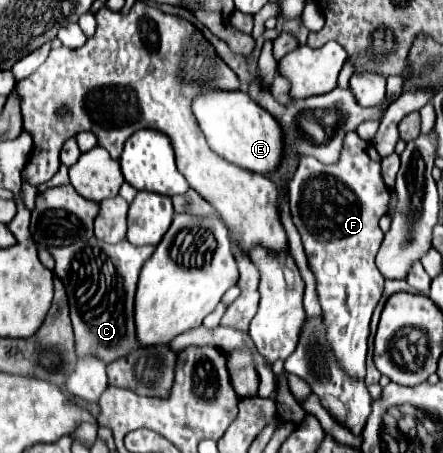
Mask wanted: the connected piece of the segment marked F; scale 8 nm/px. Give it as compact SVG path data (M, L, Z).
M347 133L345 137L345 143L343 143L343 151L341 151L341 159L339 163L335 165L323 165L319 163L315 157L309 157L309 155L303 155L301 161L299 161L299 167L297 167L297 173L293 177L293 181L289 183L289 199L291 199L291 215L293 215L293 223L297 227L297 231L301 233L301 239L303 239L303 247L305 247L305 253L307 253L307 259L309 259L309 267L317 279L317 293L319 293L319 301L321 301L321 307L323 307L323 321L327 323L327 343L331 343L331 349L333 349L333 355L337 359L337 363L343 367L343 373L349 375L351 379L365 379L365 355L367 355L367 337L369 337L369 321L371 321L371 313L375 309L375 305L379 303L381 299L381 293L383 293L383 275L379 273L377 265L375 265L375 255L381 247L381 241L383 241L383 231L379 229L379 219L389 211L389 203L391 203L391 193L381 177L381 155L377 153L375 149L375 159L373 155L369 155L369 149L371 145L367 141L363 141L357 133Z

